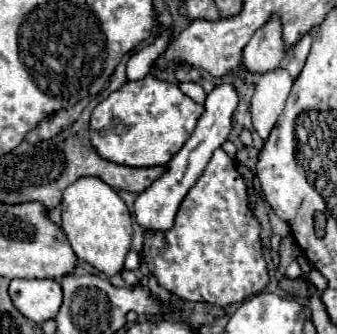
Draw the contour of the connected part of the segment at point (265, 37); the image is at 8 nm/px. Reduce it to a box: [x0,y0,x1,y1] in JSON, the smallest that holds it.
[242,17,288,73]

